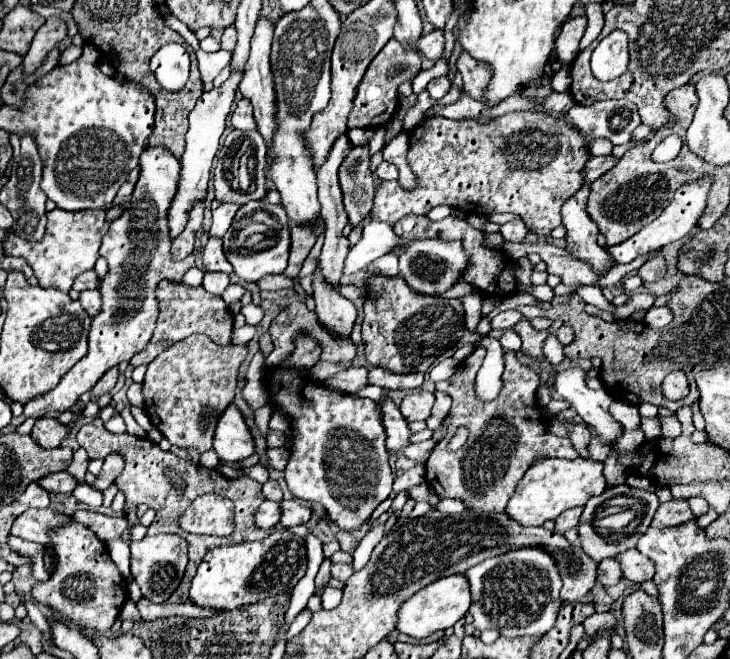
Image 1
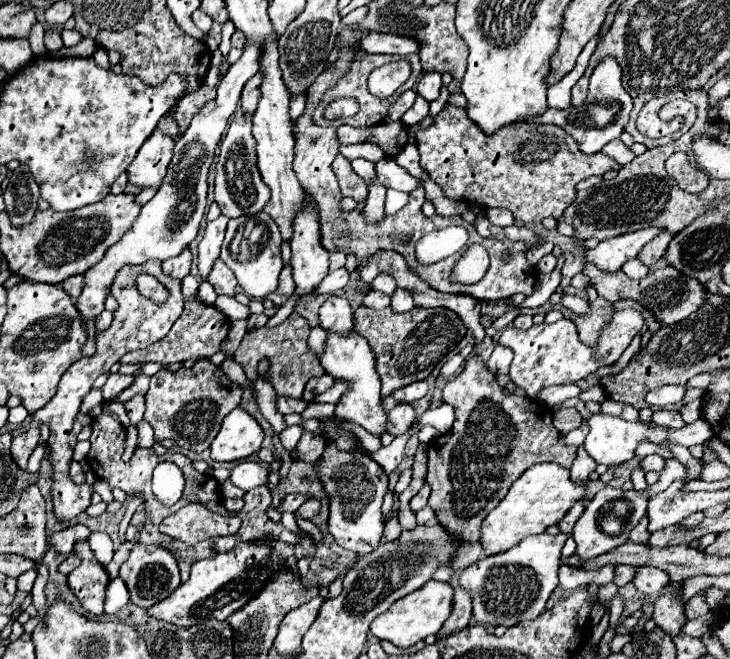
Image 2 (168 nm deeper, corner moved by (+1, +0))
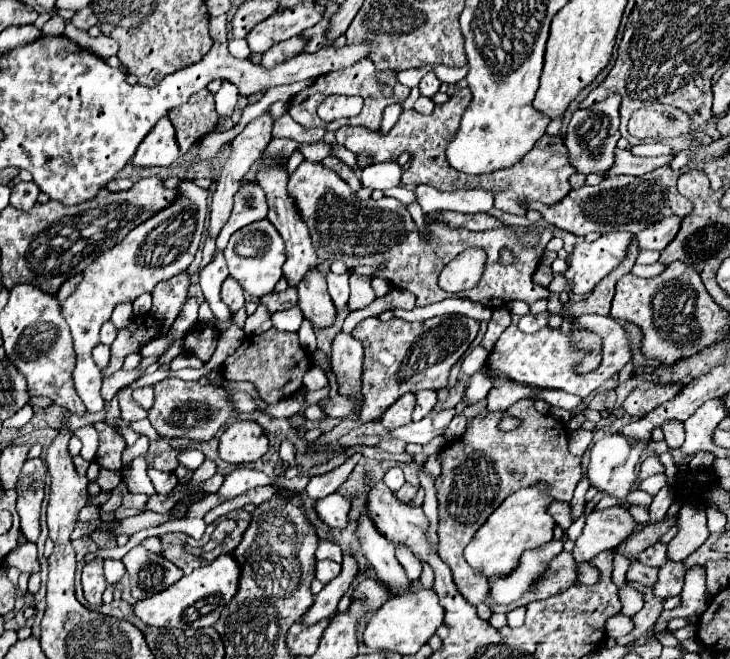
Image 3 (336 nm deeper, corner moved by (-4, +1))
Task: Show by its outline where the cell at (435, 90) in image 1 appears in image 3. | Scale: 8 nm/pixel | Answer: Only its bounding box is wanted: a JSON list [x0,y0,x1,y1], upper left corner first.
[419,72,441,96]

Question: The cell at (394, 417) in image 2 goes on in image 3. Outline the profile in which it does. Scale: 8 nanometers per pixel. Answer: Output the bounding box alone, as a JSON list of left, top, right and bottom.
[381,394,415,430]

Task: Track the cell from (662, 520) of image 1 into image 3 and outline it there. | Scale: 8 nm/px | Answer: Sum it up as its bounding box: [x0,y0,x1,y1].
[637,542,667,568]

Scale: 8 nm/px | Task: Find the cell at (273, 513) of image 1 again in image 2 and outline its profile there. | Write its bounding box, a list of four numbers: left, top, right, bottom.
[274,493,308,513]

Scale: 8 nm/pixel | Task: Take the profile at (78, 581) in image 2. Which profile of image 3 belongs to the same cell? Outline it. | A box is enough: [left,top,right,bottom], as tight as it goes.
[83,558,105,606]

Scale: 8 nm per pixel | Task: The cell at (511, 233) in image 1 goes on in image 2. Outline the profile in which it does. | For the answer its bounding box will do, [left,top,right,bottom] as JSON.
[486,209,514,227]

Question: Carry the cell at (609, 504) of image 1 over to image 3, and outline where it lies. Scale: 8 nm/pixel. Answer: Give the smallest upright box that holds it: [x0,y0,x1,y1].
[573,506,635,562]

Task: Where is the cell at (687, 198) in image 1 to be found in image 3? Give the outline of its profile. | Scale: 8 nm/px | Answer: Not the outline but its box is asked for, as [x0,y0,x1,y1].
[563,232,633,294]

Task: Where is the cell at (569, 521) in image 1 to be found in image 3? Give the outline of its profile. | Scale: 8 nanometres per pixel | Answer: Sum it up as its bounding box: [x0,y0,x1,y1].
[549,500,571,530]

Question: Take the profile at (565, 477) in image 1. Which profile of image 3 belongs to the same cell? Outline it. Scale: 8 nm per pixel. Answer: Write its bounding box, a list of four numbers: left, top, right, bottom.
[465,486,553,578]

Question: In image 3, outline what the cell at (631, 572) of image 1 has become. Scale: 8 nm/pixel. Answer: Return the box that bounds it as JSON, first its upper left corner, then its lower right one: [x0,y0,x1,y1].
[653,562,685,598]

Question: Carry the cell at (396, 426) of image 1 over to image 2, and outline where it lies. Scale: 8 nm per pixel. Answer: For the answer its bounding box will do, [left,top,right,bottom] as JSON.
[320,331,388,437]

